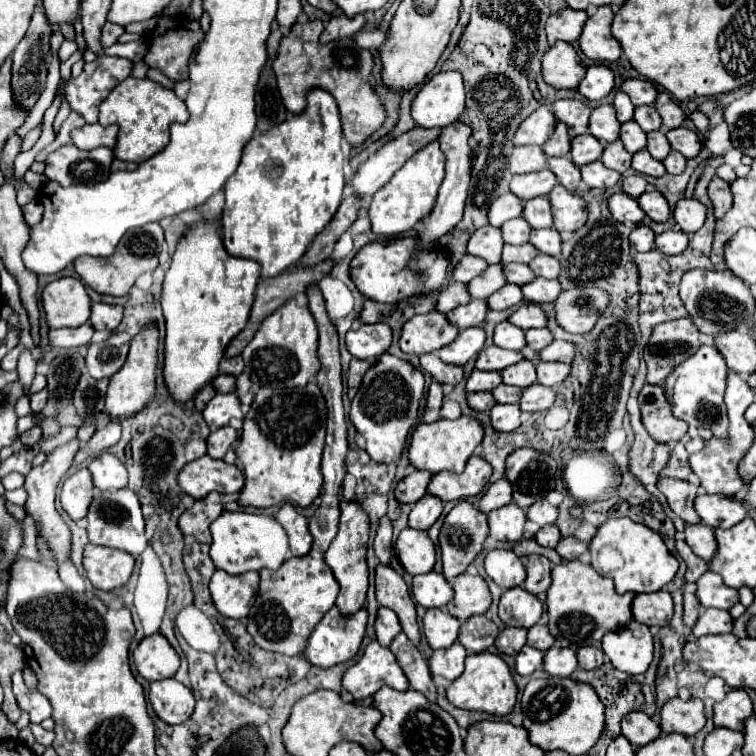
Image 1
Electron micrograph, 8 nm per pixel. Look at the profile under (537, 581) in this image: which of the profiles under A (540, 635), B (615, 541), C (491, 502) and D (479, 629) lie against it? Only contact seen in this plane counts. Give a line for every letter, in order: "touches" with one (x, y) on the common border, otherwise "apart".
A: apart
B: apart
C: apart
D: apart

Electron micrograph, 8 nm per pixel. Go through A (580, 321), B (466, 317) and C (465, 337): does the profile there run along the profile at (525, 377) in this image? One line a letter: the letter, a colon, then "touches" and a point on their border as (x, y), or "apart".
A: apart
B: apart
C: apart

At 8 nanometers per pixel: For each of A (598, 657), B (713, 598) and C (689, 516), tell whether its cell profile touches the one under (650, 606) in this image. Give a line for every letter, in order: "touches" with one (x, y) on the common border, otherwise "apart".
A: apart
B: apart
C: apart

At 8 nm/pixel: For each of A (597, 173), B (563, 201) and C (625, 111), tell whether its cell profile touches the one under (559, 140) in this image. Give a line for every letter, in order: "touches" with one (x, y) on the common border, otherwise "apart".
A: apart
B: apart
C: apart

